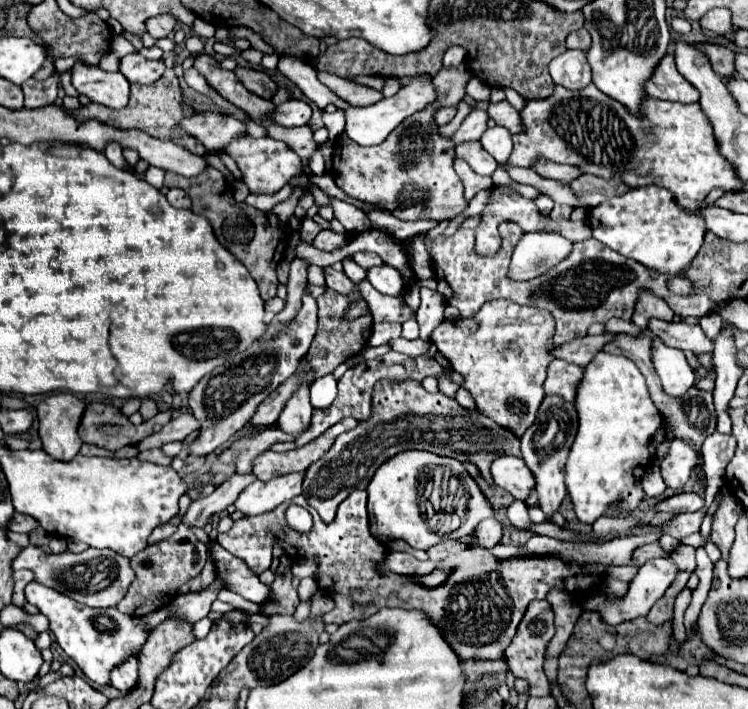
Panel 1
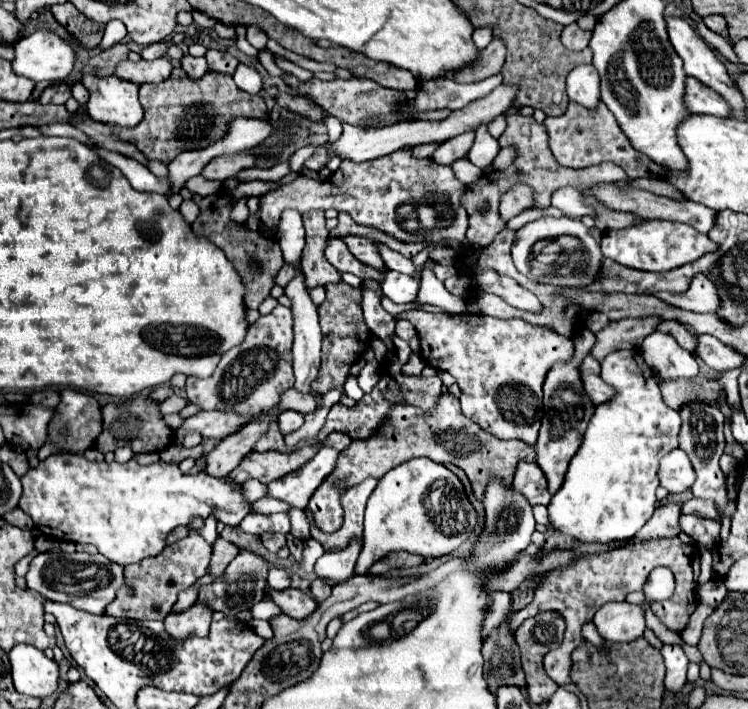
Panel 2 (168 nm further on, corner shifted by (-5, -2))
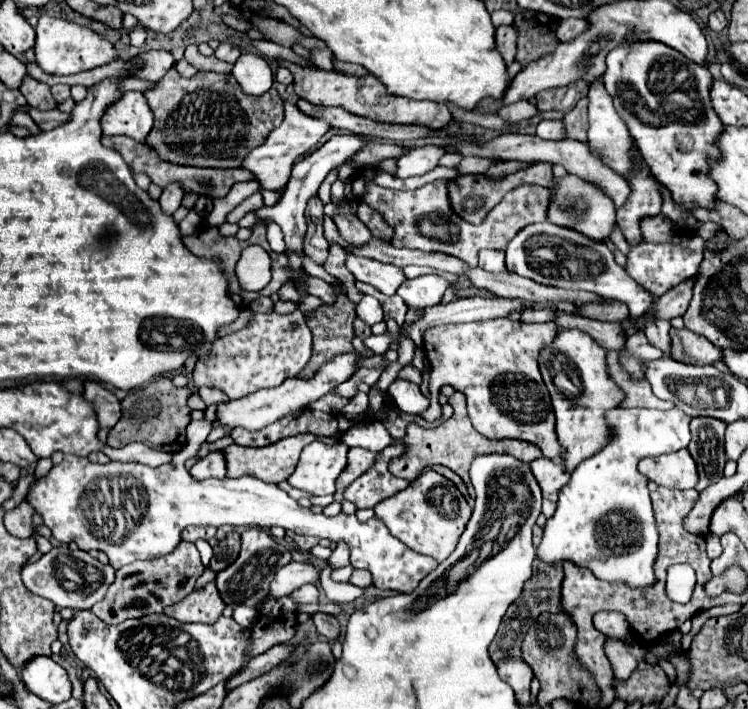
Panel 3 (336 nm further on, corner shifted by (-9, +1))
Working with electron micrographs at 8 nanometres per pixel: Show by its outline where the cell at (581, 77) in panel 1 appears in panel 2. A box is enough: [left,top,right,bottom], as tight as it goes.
[567,65,599,107]

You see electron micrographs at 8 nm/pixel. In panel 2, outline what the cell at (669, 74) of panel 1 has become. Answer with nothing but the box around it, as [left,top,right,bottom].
[683,77,729,117]

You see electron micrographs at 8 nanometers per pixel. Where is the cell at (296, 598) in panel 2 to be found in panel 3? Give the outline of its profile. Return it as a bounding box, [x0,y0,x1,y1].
[313,614,339,640]

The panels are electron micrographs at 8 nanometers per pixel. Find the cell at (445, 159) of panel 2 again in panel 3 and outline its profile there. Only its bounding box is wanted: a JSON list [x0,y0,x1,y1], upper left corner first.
[395,146,443,178]

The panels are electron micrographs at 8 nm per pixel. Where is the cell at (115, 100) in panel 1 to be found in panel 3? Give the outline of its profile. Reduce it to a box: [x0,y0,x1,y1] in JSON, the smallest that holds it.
[101,92,153,142]

